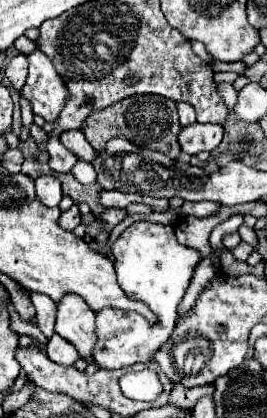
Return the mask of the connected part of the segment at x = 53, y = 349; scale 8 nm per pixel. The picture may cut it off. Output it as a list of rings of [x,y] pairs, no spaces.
[[[53,334],[53,338],[47,342],[45,354],[49,356],[49,360],[53,360],[53,362],[57,362],[61,366],[73,366],[75,360],[79,358],[73,344],[69,344],[67,340],[61,340],[59,334]]]

